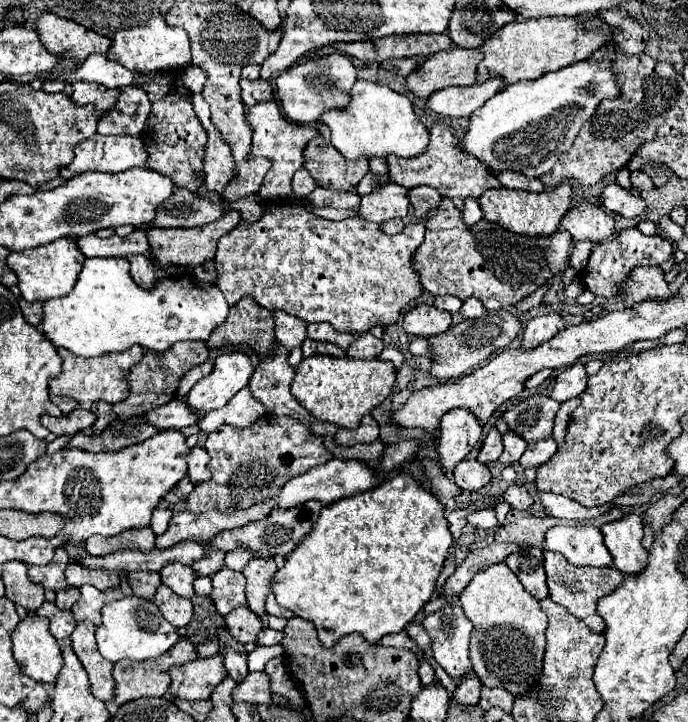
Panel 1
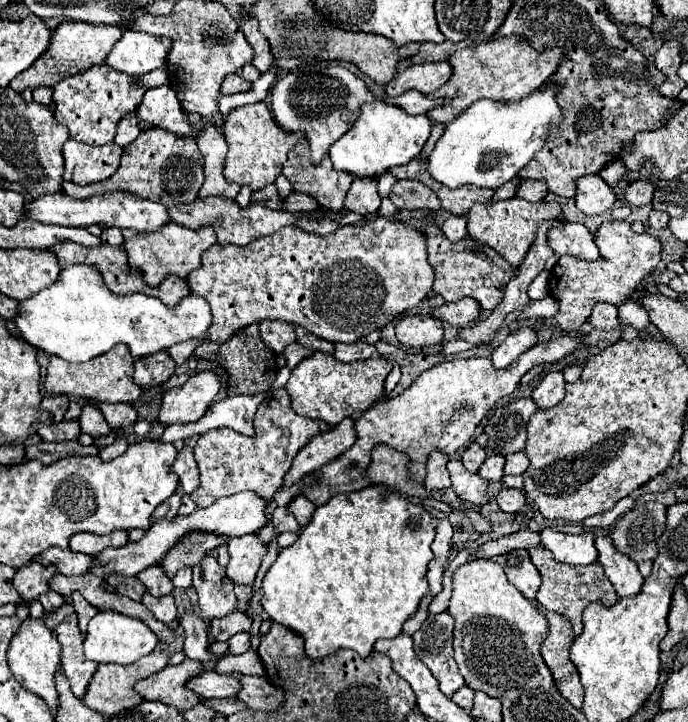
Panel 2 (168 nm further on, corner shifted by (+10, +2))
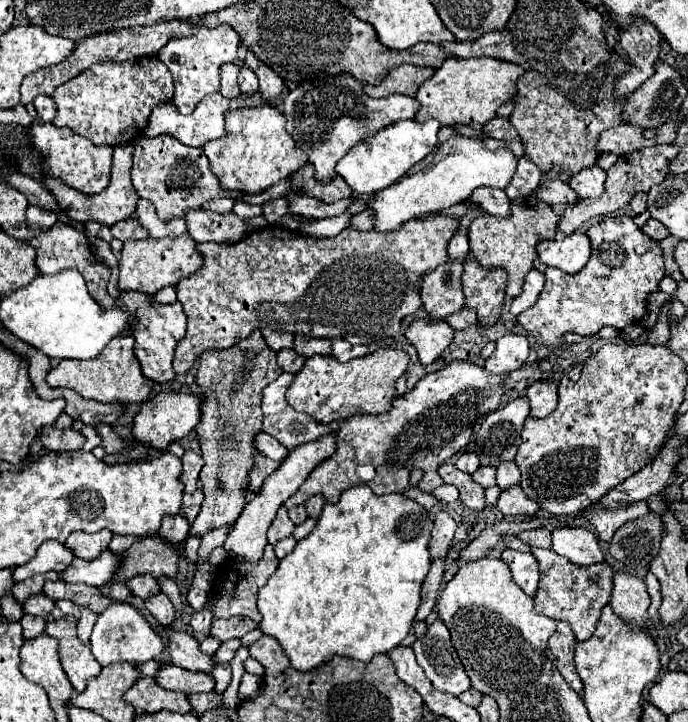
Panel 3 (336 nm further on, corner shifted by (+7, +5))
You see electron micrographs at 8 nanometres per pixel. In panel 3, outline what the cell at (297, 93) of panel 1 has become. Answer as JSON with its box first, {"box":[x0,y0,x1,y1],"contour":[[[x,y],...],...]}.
{"box":[285,74,419,182],"contour":[[[339,74],[329,80],[323,80],[321,84],[317,82],[303,82],[295,90],[289,92],[285,98],[285,118],[287,118],[287,132],[291,138],[297,142],[297,146],[307,154],[309,162],[315,166],[315,178],[319,182],[331,182],[337,176],[337,162],[359,142],[365,142],[369,136],[375,132],[383,130],[389,124],[401,122],[401,120],[411,120],[417,112],[419,104],[411,96],[387,96],[387,98],[369,98],[361,92],[361,82],[353,80],[349,74]]]}

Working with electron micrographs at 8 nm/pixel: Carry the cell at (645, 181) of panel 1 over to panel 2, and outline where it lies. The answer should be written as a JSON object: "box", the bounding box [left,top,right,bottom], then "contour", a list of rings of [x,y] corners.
{"box":[624,181,654,205],"contour":[[[632,181],[626,189],[624,189],[624,197],[630,205],[646,205],[652,201],[654,195],[654,183],[650,181]]]}

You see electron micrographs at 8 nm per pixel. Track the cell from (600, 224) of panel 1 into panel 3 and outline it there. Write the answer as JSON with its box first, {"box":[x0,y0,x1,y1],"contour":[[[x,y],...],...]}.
{"box":[537,234,589,274],"contour":[[[569,234],[561,240],[543,240],[537,244],[539,260],[545,266],[559,268],[567,274],[577,274],[589,260],[589,238],[585,234]]]}

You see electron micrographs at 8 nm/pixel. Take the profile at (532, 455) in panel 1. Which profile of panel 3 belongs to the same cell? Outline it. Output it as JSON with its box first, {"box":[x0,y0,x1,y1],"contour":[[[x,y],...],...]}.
{"box":[497,462,519,490],"contour":[[[505,462],[497,466],[497,486],[501,490],[507,490],[509,486],[519,484],[519,468],[513,462]]]}

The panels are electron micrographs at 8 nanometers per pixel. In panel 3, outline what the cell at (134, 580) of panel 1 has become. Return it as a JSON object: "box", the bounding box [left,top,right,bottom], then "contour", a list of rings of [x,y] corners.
{"box":[99,584,131,602],"contour":[[[105,584],[99,590],[101,590],[103,596],[109,596],[111,600],[125,602],[127,598],[131,598],[131,592],[129,592],[129,588],[125,584]]]}

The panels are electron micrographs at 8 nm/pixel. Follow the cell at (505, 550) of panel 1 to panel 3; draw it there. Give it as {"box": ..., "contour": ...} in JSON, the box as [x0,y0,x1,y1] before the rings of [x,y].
{"box":[519,528,551,548],"contour":[[[545,528],[541,532],[521,532],[519,538],[535,548],[549,548],[551,546],[551,532]]]}

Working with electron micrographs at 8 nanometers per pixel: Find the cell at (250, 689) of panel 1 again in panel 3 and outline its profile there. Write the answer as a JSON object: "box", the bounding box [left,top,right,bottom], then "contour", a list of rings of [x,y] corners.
{"box":[155,664,215,694],"contour":[[[167,664],[157,670],[155,674],[157,684],[165,690],[177,690],[183,694],[195,692],[211,692],[215,688],[215,680],[211,674],[205,672],[187,672],[175,664]]]}

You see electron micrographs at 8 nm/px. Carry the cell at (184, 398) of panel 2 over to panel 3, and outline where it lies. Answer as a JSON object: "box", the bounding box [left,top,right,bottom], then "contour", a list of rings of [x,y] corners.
{"box":[133,392,201,452],"contour":[[[161,392],[157,394],[155,398],[147,400],[141,410],[137,412],[135,416],[135,422],[133,422],[133,438],[141,444],[141,446],[147,446],[155,452],[165,452],[167,446],[175,440],[181,440],[183,436],[187,436],[199,422],[201,418],[201,410],[199,410],[199,404],[201,404],[201,398],[199,396],[193,396],[193,394],[183,394],[183,392]]]}

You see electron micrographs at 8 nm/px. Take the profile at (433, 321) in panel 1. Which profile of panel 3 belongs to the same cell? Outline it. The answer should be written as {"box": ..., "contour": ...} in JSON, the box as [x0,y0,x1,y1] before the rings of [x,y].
{"box":[405,318,453,364],"contour":[[[419,318],[411,322],[405,336],[415,346],[421,364],[431,364],[453,342],[453,328],[445,320]]]}

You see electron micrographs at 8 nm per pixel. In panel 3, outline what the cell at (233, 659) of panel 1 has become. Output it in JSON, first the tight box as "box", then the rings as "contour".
{"box":[157,576,183,610],"contour":[[[161,576],[161,578],[157,580],[157,584],[159,584],[161,592],[169,596],[171,604],[175,606],[175,610],[177,610],[177,608],[183,608],[183,600],[181,600],[179,588],[177,588],[177,584],[175,584],[175,580],[173,580],[173,578],[165,578],[165,576]]]}

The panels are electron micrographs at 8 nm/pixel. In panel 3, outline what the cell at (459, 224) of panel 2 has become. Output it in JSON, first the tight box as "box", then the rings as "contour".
{"box":[421,234,469,320],"contour":[[[455,234],[449,242],[449,262],[429,272],[421,282],[421,300],[425,312],[435,320],[445,320],[465,306],[461,274],[469,244],[465,234]]]}

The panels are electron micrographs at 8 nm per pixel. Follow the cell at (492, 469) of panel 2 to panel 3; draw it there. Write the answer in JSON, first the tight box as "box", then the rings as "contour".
{"box":[473,466,495,488],"contour":[[[481,466],[475,474],[473,474],[473,482],[477,482],[483,488],[489,488],[495,484],[495,468],[489,466]]]}

